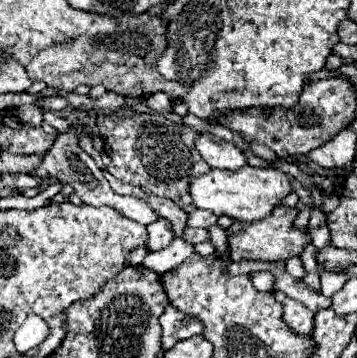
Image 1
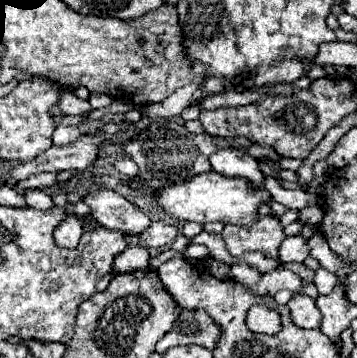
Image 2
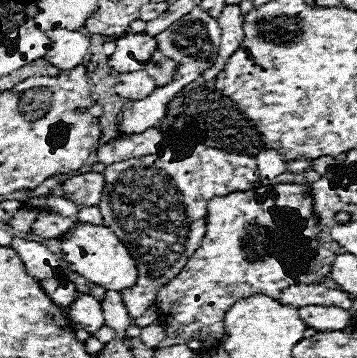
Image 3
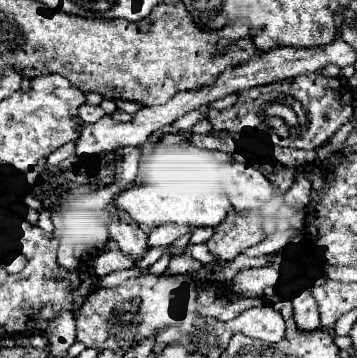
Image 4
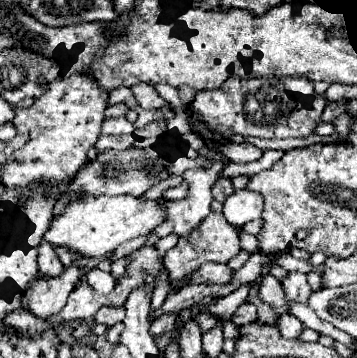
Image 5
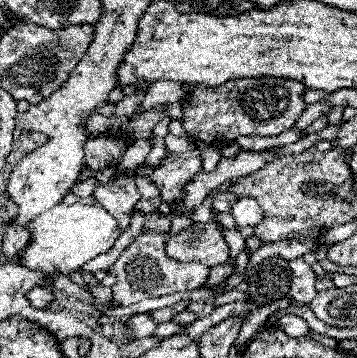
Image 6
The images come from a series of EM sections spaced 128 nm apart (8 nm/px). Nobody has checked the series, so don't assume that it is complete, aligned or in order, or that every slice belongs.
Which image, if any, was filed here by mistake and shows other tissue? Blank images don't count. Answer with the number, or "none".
3

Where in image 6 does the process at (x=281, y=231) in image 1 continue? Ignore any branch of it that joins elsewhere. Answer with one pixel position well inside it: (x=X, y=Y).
(x=200, y=243)

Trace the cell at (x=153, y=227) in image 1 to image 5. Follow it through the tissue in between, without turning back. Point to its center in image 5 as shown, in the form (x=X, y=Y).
(x=185, y=216)

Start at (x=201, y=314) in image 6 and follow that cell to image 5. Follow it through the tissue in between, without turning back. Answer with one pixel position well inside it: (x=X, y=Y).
(x=191, y=338)

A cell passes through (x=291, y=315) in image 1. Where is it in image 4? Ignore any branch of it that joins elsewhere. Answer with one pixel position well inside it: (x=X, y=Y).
(x=307, y=316)

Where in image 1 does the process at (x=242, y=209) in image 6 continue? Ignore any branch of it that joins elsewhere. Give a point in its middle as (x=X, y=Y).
(x=219, y=154)

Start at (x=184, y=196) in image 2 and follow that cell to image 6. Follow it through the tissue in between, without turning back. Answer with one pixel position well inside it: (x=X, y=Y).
(x=64, y=238)

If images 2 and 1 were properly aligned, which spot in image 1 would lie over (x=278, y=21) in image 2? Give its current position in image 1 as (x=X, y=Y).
(x=278, y=21)

